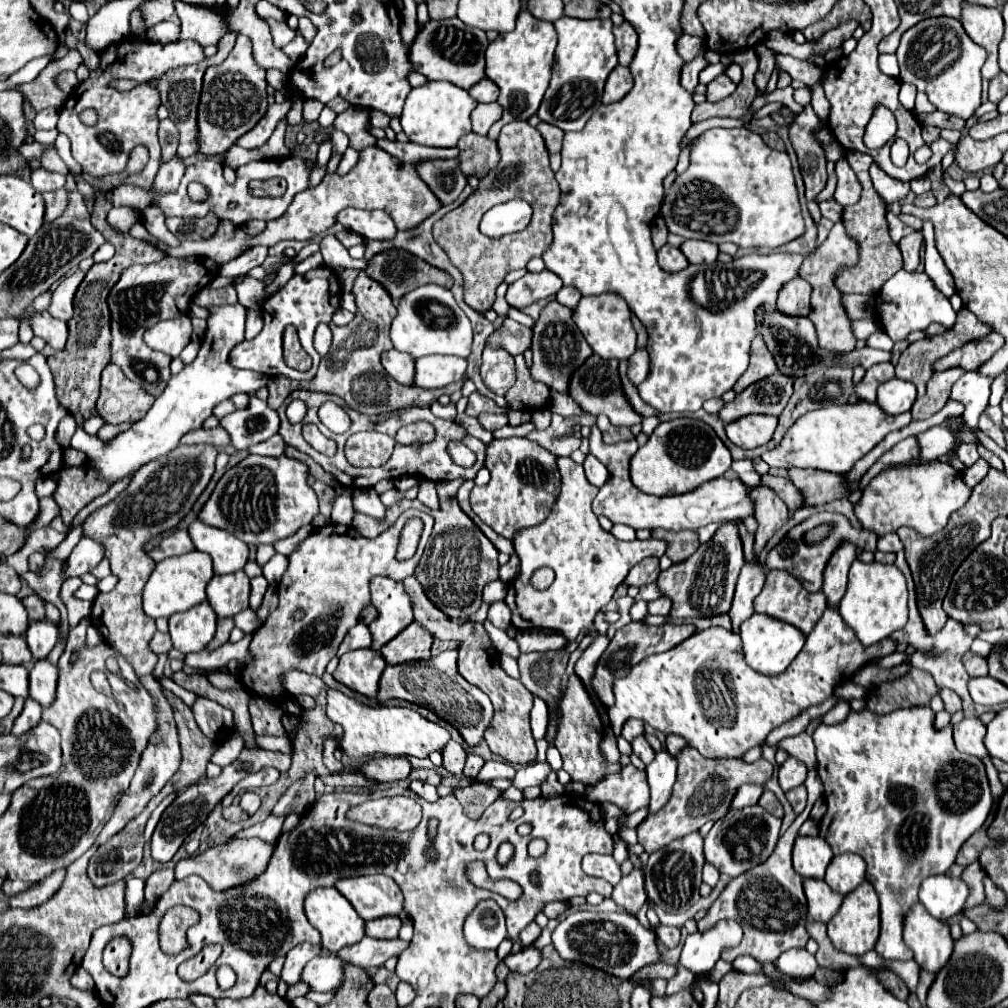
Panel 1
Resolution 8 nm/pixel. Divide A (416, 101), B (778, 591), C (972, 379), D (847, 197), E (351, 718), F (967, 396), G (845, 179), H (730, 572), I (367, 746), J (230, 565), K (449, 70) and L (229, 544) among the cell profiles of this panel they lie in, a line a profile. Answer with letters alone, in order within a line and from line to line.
A
B
C F
D G
E I
H
J L
K

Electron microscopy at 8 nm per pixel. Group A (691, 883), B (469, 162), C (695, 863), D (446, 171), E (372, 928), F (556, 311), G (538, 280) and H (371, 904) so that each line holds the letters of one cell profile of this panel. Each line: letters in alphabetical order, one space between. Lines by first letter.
A C
B
D
E
F
G
H

